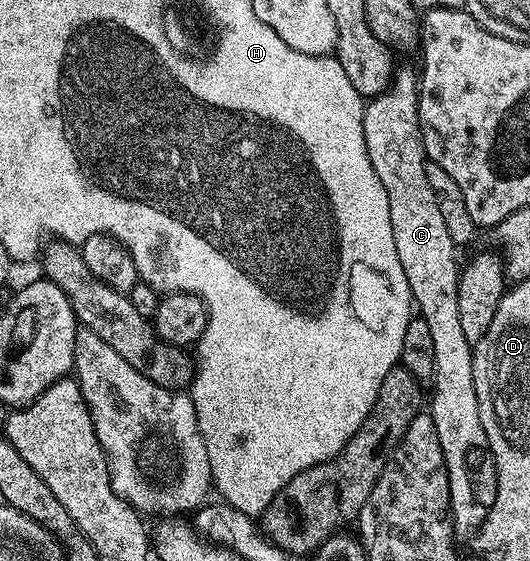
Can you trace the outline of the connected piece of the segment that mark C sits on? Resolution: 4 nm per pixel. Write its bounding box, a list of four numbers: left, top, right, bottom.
[363,67,488,541]

